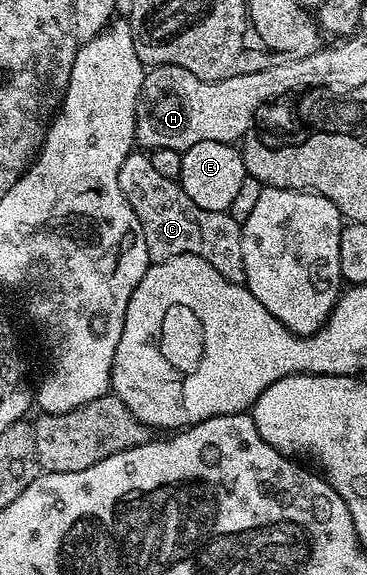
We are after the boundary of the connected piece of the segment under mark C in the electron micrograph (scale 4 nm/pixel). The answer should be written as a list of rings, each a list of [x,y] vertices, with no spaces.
[[[130,153],[123,161],[123,165],[119,169],[119,189],[123,189],[123,197],[131,205],[135,217],[139,217],[143,237],[147,241],[150,260],[153,263],[162,263],[165,259],[176,255],[198,255],[206,259],[215,269],[219,269],[219,273],[223,273],[223,277],[227,277],[233,283],[241,283],[245,277],[241,224],[235,222],[232,215],[224,211],[208,211],[195,205],[195,201],[191,201],[191,197],[187,197],[187,193],[183,193],[178,180],[161,176],[155,170],[155,165],[151,165],[148,154],[137,154]]]

